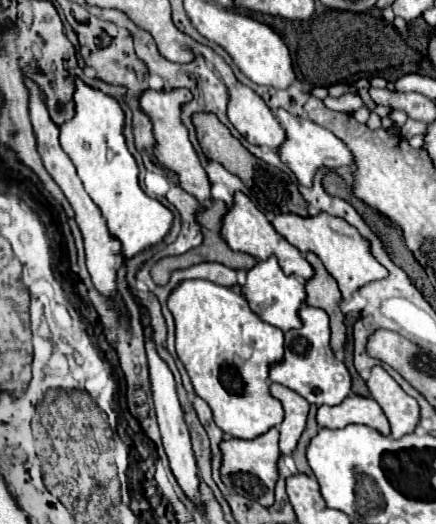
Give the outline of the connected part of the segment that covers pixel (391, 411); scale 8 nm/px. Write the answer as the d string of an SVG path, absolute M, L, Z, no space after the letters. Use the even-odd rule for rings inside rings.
M378 365L372 369L366 385L370 389L370 397L382 407L390 423L390 437L400 439L402 435L412 433L420 419L418 403L408 397L400 385Z

